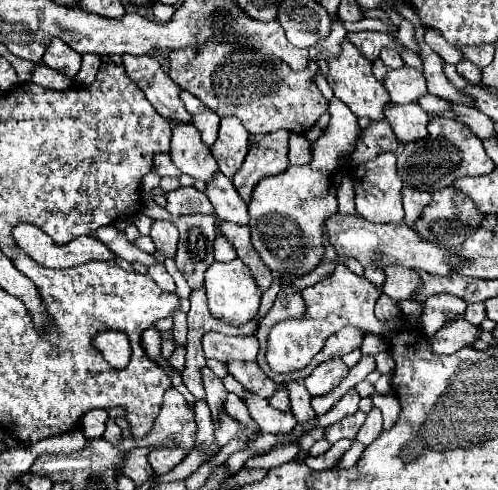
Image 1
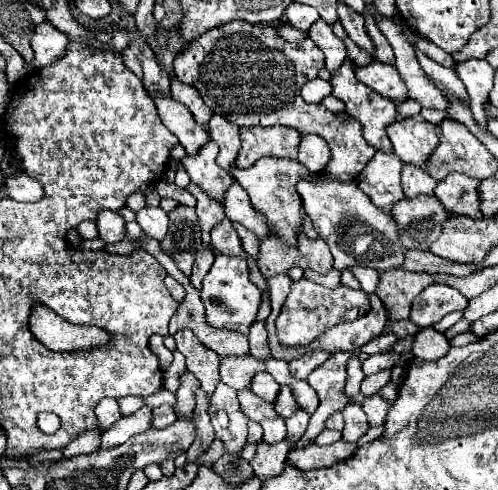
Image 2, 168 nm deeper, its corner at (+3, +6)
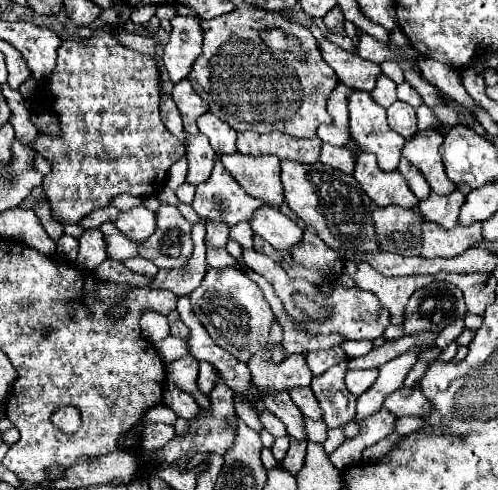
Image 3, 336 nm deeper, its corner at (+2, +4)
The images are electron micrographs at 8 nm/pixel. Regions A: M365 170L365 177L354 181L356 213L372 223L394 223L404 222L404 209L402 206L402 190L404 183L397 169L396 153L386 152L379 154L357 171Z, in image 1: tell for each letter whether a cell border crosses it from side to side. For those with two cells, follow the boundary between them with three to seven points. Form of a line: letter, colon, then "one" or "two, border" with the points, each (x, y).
A: one

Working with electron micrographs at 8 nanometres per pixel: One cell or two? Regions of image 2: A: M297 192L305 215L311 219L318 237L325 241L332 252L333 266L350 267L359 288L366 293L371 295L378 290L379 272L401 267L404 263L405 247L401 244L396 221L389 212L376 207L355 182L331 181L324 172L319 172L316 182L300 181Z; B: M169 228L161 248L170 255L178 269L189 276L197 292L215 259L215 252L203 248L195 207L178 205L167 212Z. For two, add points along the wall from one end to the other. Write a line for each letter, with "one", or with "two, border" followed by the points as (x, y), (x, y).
A: two, border (351, 268), (356, 264), (367, 265), (378, 272)
B: two, border (202, 248), (194, 256), (189, 275)

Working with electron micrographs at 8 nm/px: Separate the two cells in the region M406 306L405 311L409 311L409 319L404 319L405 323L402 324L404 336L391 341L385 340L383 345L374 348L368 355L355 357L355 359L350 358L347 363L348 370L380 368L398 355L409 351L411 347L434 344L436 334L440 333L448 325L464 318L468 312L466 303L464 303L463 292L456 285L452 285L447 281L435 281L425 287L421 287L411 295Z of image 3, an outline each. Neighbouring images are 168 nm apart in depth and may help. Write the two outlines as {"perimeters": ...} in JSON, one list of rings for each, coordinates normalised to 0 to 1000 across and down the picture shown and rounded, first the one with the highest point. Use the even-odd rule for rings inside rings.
{"perimeters":[[[[898,573],[845,586],[825,602],[815,624],[821,651],[811,651],[807,661],[811,686],[851,678],[880,682],[940,637],[930,596]]],[[[851,678],[825,686],[805,686],[785,696],[773,694],[769,704],[751,710],[739,724],[713,729],[713,733],[703,731],[697,741],[699,755],[763,751],[773,741],[779,741],[779,737],[793,733],[799,724],[821,716],[825,708],[849,702],[871,702],[873,692],[876,682]]]]}

